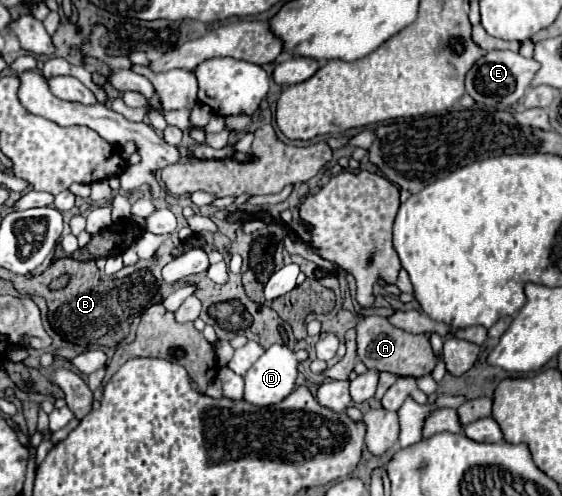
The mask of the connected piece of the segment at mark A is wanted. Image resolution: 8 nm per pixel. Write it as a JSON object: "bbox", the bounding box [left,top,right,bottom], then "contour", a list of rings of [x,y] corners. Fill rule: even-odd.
{"bbox":[357,316,437,376],"contour":[[[371,316],[357,322],[357,356],[367,368],[387,370],[397,376],[427,376],[437,364],[437,354],[431,350],[429,338],[425,334],[411,334],[401,328],[395,328],[387,318]]]}

